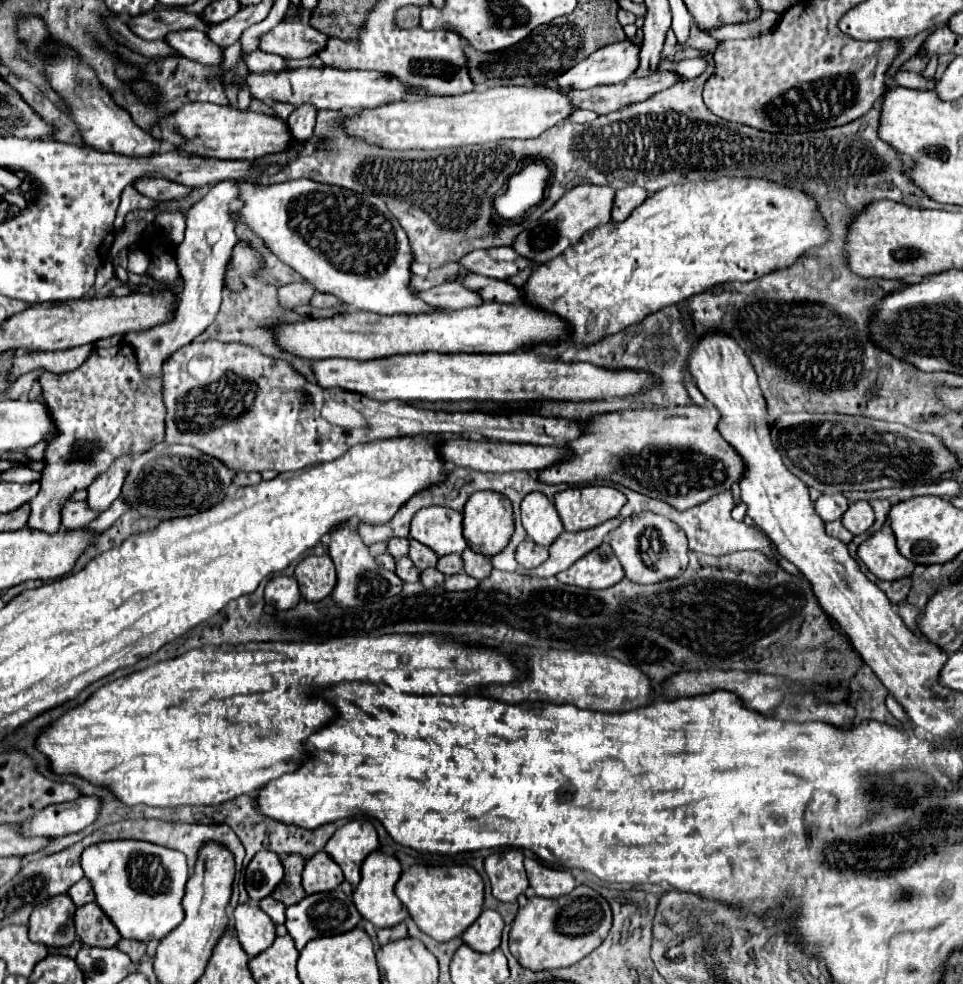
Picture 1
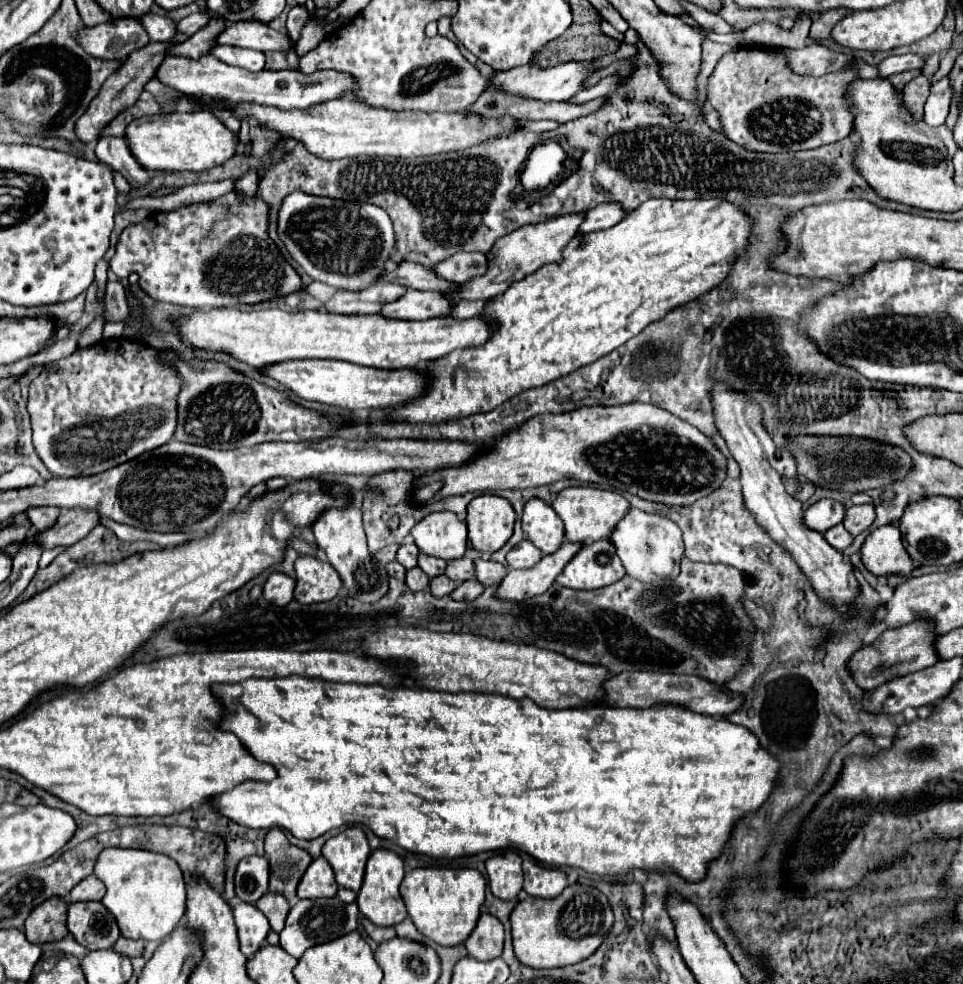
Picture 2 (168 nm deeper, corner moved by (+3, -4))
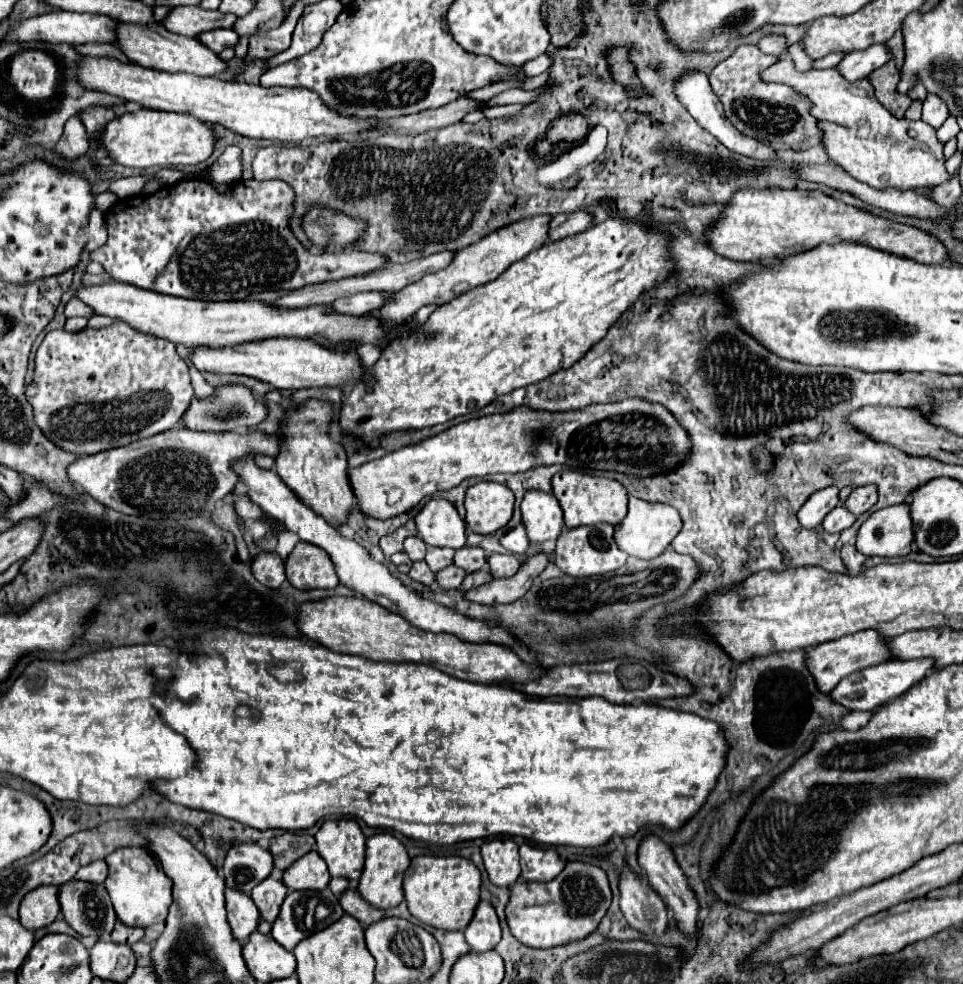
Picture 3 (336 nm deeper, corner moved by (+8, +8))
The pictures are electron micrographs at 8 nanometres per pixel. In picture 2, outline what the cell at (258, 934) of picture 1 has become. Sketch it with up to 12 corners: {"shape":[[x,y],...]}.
{"shape":[[255,904],[233,908],[241,952],[249,958],[271,930]]}

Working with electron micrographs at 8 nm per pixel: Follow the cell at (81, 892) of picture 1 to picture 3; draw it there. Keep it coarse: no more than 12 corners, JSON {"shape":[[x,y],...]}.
{"shape":[[104,860],[86,864],[76,872],[76,880],[102,884],[108,876]]}

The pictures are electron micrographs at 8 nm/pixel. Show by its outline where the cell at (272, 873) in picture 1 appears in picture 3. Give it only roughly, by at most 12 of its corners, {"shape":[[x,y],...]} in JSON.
{"shape":[[236,844],[224,860],[226,886],[250,894],[272,870],[258,844]]}

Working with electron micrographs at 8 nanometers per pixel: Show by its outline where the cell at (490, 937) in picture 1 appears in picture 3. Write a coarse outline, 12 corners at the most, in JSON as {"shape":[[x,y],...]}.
{"shape":[[480,902],[464,930],[474,952],[500,942],[500,922],[490,902]]}

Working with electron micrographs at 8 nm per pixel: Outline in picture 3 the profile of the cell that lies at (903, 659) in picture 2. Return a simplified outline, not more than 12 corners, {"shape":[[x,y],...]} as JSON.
{"shape":[[868,630],[808,648],[820,692],[892,660],[884,636]]}

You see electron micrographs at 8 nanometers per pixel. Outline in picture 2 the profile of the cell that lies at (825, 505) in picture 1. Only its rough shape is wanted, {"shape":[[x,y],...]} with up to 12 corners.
{"shape":[[825,498],[805,510],[807,528],[827,532],[843,522],[845,506]]}

